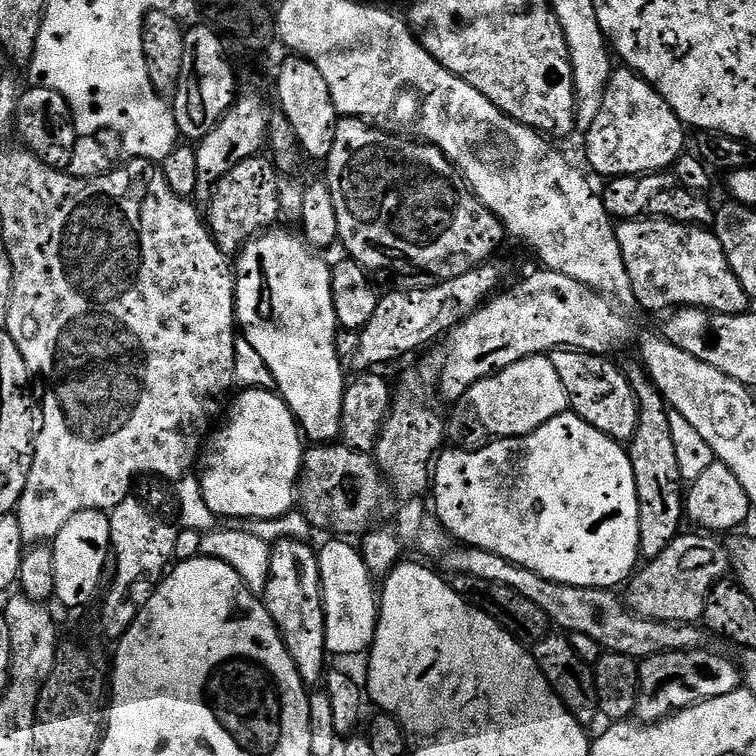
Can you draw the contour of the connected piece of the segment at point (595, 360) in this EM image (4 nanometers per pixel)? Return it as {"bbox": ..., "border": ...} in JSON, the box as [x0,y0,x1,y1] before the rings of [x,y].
{"bbox":[550,347,638,441],"border":[[[563,347],[553,351],[550,359],[554,370],[558,370],[558,378],[562,378],[562,386],[566,386],[571,411],[612,440],[631,441],[638,426],[638,402],[625,369],[611,364],[603,355],[575,348]]]}

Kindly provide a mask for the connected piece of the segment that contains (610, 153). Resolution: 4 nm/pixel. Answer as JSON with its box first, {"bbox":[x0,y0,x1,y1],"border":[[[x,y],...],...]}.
{"bbox":[586,66,686,178],"border":[[[627,66],[613,71],[604,101],[594,122],[586,129],[588,164],[603,178],[643,176],[671,169],[685,151],[686,126],[648,81]]]}

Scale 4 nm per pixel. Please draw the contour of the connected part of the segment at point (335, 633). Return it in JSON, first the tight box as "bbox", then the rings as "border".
{"bbox":[319,538,378,656],"border":[[[328,538],[324,545],[319,545],[320,591],[324,609],[324,646],[329,653],[336,656],[356,656],[359,652],[367,653],[376,637],[378,619],[378,588],[374,583],[372,572],[366,566],[361,549],[356,548],[344,538]]]}

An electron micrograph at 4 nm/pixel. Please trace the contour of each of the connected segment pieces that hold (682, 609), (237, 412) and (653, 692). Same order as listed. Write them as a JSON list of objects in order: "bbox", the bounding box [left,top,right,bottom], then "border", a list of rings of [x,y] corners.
[{"bbox":[626,534,730,626],"border":[[[681,534],[677,536],[674,542],[670,542],[670,546],[666,546],[666,550],[662,550],[662,554],[658,554],[658,558],[647,561],[627,581],[628,596],[626,595],[626,603],[635,612],[637,616],[641,616],[645,622],[652,620],[661,620],[665,626],[674,624],[696,624],[704,615],[704,607],[708,605],[708,595],[712,593],[713,588],[725,579],[724,575],[730,572],[730,552],[727,547],[724,548],[719,544],[719,539],[713,538],[708,534],[696,534],[700,536],[687,536]]]},{"bbox":[199,388,306,522],"border":[[[244,388],[240,393],[236,401],[231,401],[232,409],[231,404],[227,409],[228,421],[207,437],[199,457],[202,498],[217,518],[229,516],[232,522],[278,518],[298,504],[300,468],[306,451],[305,445],[300,445],[300,426],[275,391]]]},{"bbox":[636,650,742,724],"border":[[[665,650],[661,656],[649,655],[639,665],[640,686],[636,693],[637,721],[644,724],[655,724],[657,720],[665,720],[681,708],[689,708],[702,700],[713,700],[737,691],[742,684],[742,672],[735,663],[732,664],[724,656],[705,650],[689,650],[674,652]]]}]

